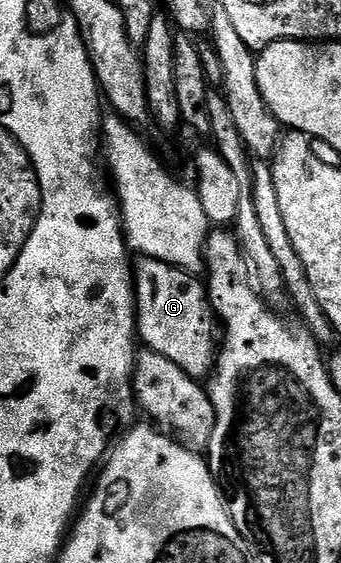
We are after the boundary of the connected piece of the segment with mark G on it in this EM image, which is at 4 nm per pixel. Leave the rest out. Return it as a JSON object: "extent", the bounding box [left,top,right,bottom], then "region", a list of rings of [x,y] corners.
{"extent":[133,258,215,378],"region":[[[144,258],[136,261],[133,273],[140,343],[148,351],[163,354],[163,358],[171,358],[171,362],[175,362],[175,366],[179,366],[189,376],[205,378],[215,368],[215,313],[209,303],[206,285],[197,280],[200,279],[194,273],[179,270],[174,264]]]}

